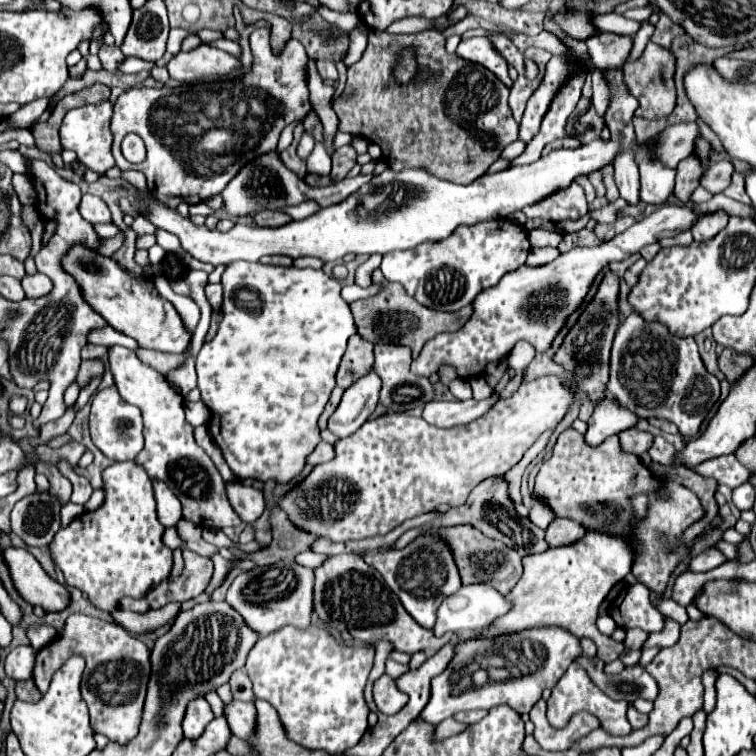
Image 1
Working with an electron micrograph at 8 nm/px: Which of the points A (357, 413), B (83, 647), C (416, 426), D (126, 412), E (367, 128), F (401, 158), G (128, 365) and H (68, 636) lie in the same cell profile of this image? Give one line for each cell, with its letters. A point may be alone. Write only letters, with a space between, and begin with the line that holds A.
A
B H
C
D
E F
G

